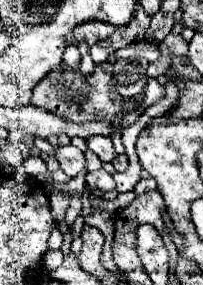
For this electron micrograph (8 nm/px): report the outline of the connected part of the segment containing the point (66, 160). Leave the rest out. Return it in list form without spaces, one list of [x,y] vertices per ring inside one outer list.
[[[73,145],[55,147],[55,153],[57,153],[59,167],[61,167],[69,177],[77,177],[77,175],[85,169],[85,165],[87,165],[83,151],[79,151],[79,149],[73,147]]]

